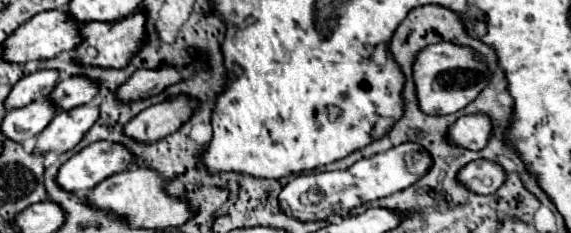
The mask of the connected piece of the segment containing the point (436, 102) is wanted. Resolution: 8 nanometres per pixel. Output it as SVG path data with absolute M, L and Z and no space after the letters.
M438 42L426 46L414 64L414 82L420 100L420 108L426 114L454 114L466 108L476 96L490 84L492 72L478 52L470 46L460 46L452 42Z

